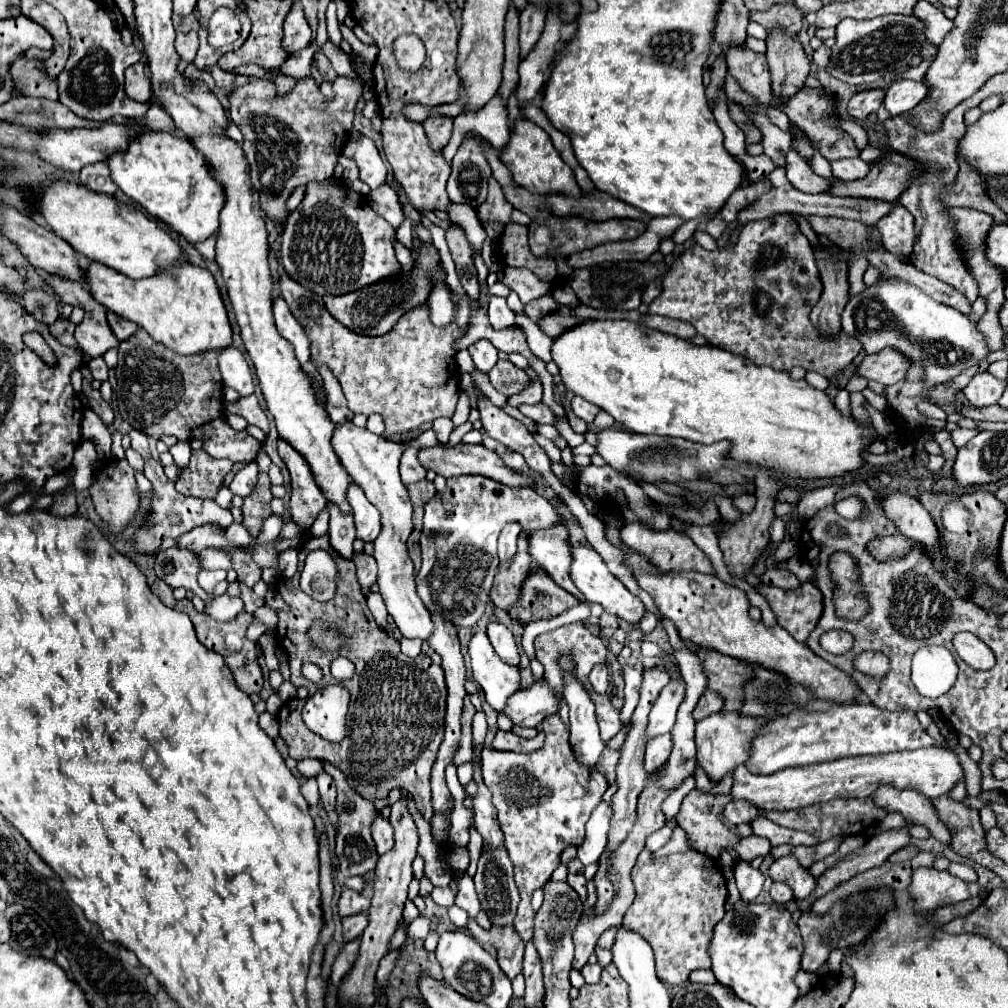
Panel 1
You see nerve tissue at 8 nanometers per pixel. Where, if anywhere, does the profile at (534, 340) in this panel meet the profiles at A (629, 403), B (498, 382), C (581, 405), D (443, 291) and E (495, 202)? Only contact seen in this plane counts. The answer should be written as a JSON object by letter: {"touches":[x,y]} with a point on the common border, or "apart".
{"A":{"touches":[550,350]},"B":"apart","C":"apart","D":"apart","E":"apart"}

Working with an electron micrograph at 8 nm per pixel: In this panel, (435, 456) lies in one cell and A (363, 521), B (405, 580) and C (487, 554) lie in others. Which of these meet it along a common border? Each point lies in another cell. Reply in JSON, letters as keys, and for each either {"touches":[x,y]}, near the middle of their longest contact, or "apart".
{"A":"apart","B":{"touches":[429,447]},"C":{"touches":[491,479]}}

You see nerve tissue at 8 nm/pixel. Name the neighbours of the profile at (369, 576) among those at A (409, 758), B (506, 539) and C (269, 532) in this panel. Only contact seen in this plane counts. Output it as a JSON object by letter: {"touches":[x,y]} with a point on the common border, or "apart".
{"A":{"touches":[356,574]},"B":"apart","C":"apart"}

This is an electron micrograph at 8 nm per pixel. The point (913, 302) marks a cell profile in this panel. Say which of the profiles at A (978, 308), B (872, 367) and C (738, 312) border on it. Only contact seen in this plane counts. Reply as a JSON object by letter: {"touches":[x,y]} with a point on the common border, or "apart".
{"A":{"touches":[970,320]},"B":{"touches":[892,348]},"C":{"touches":[853,336]}}

